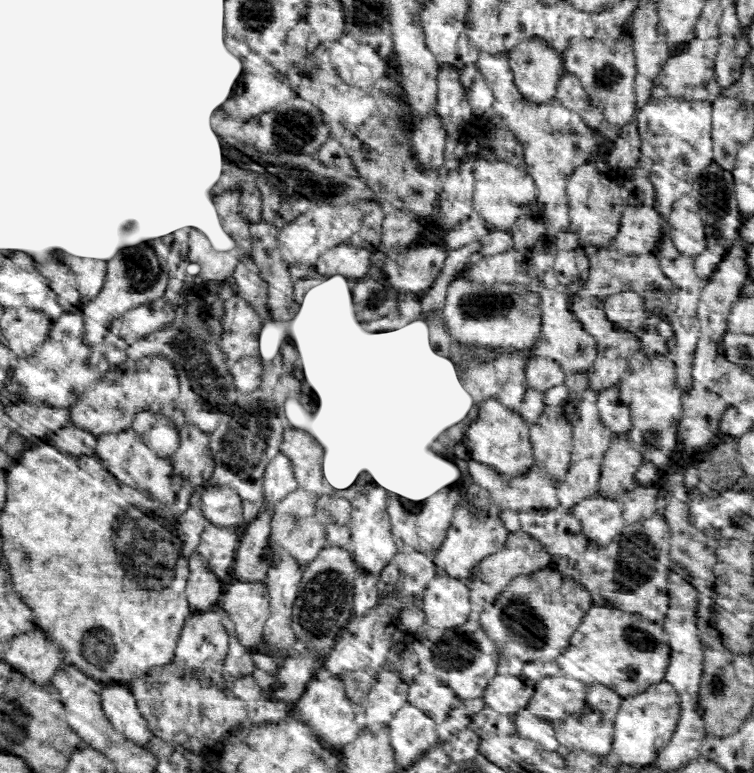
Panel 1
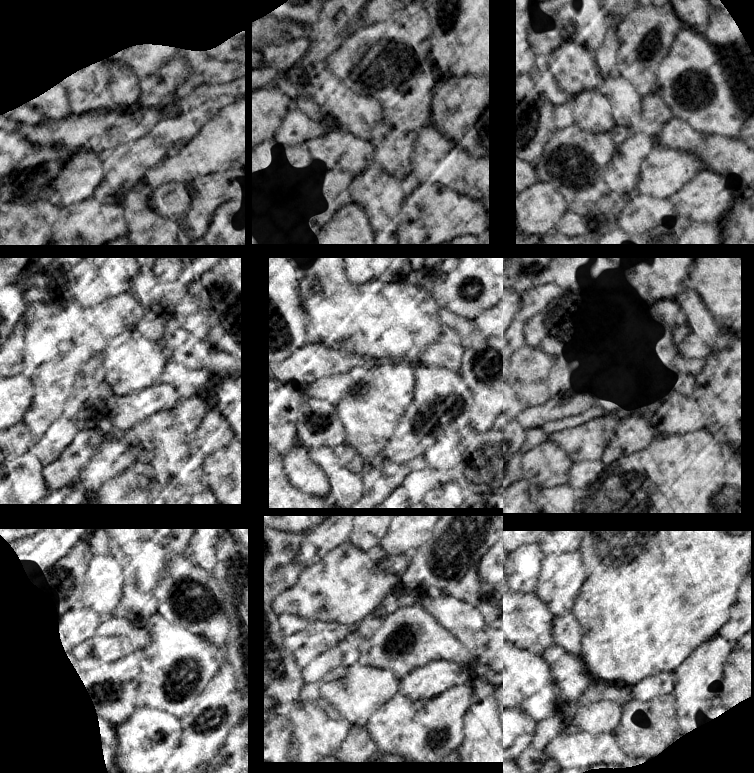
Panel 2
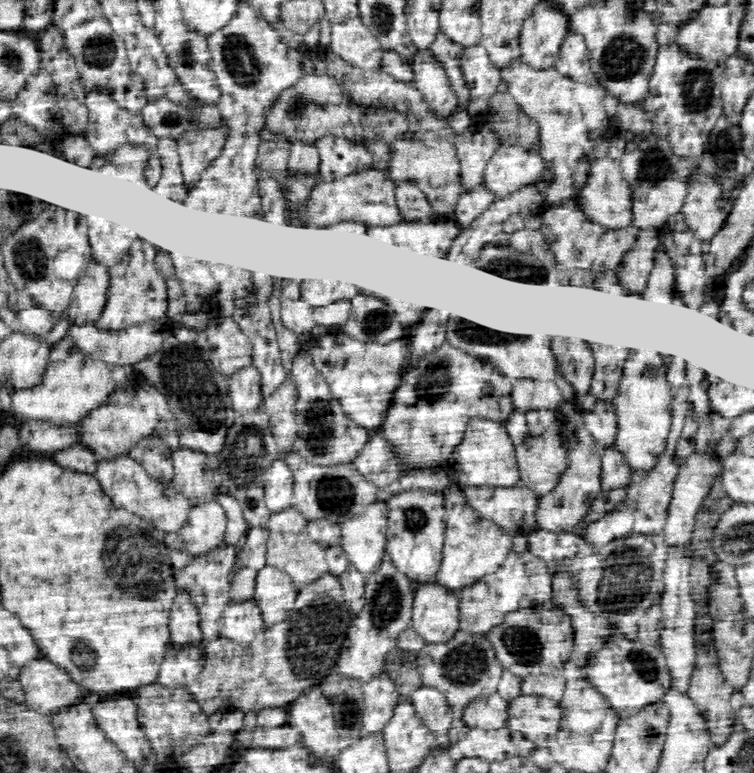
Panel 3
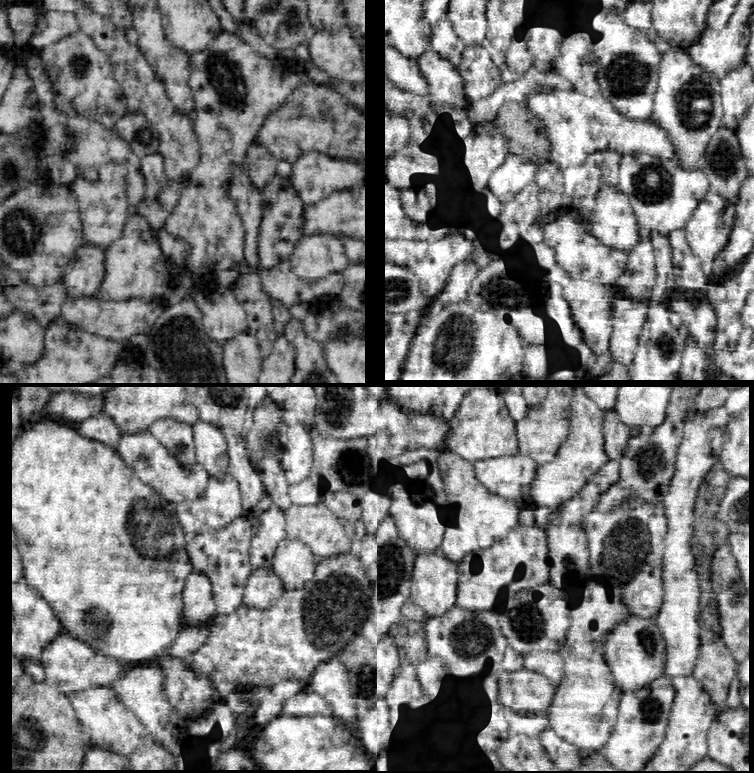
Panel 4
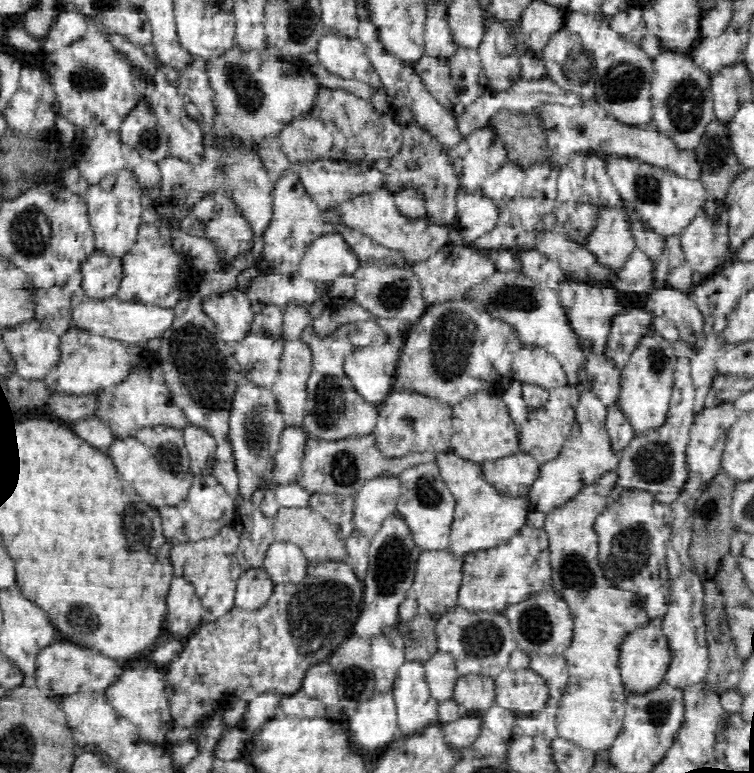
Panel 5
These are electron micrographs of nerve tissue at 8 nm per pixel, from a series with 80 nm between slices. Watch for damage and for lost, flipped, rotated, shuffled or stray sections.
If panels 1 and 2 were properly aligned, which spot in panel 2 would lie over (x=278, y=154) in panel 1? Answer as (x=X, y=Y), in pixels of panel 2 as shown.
(x=221, y=602)

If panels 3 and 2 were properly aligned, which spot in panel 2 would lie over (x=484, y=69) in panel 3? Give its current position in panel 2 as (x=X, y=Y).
(x=49, y=439)

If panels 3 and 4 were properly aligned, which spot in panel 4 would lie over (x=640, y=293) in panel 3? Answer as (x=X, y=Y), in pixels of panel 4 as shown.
(x=642, y=308)

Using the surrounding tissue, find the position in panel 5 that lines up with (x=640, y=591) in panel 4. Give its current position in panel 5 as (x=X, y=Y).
(x=645, y=594)

